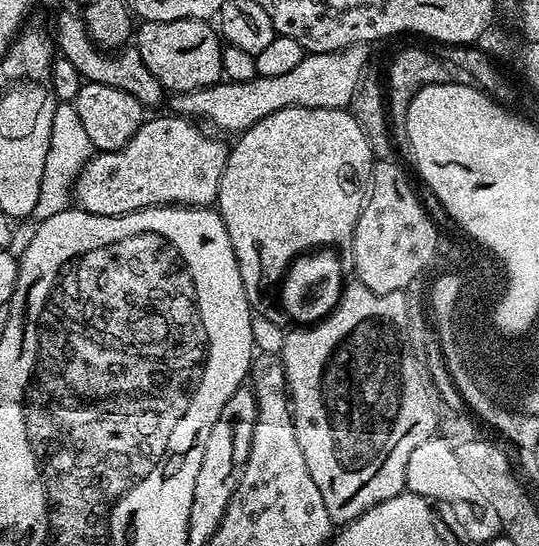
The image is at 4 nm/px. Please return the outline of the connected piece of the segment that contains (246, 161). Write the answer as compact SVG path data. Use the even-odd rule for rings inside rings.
M279 109L248 131L240 132L238 139L225 163L215 207L227 225L249 306L268 313L271 321L284 324L284 310L271 310L273 303L275 307L274 288L284 279L293 260L314 249L336 248L336 243L352 244L355 225L373 182L375 156L349 109Z

